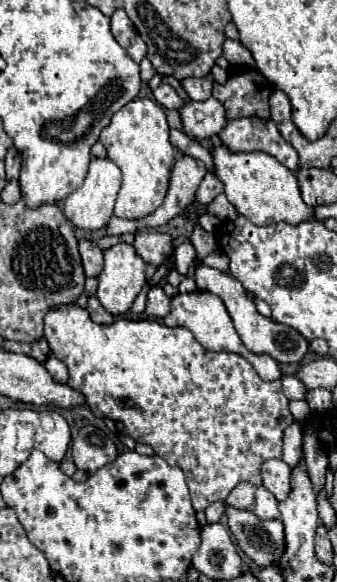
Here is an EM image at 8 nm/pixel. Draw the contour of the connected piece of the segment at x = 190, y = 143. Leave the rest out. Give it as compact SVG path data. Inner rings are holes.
M177 129L170 130L170 141L174 147L178 147L184 155L190 155L190 157L196 157L200 159L208 171L214 171L214 159L212 159L212 153L208 149L204 149L196 139L188 137L186 133L182 133Z

